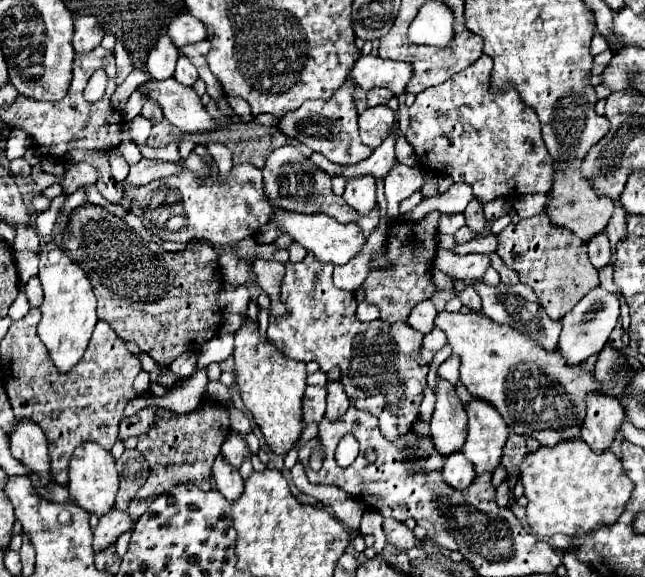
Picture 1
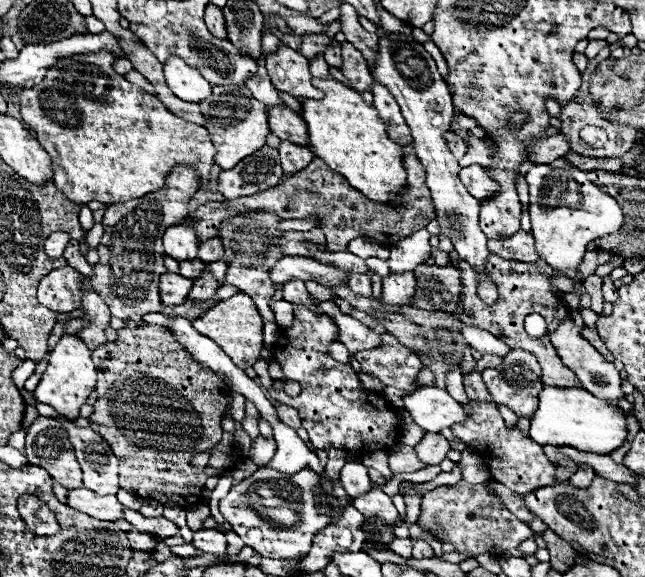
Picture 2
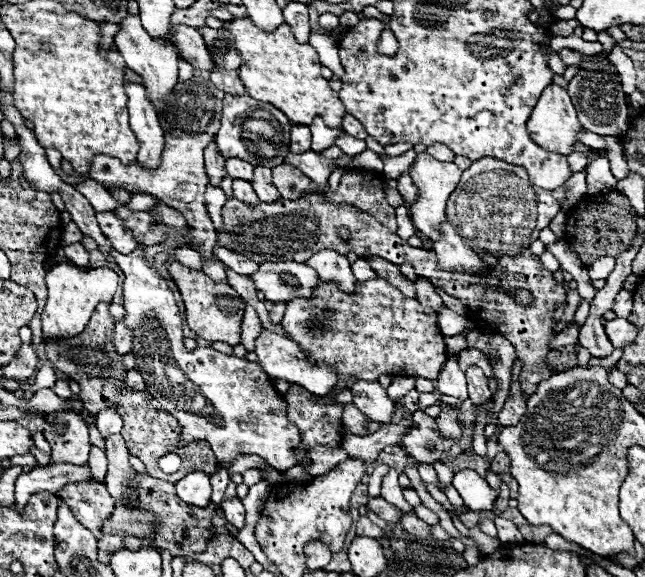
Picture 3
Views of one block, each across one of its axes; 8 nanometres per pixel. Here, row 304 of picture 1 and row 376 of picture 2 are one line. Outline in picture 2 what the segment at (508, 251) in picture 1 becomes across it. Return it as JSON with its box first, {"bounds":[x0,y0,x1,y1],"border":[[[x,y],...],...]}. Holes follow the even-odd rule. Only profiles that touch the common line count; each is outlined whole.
{"bounds":[458,254,580,386],"border":[[[490,254],[488,264],[486,264],[486,274],[488,274],[488,278],[492,278],[496,282],[498,292],[500,292],[498,302],[492,306],[484,304],[476,294],[478,272],[474,272],[470,268],[470,264],[464,264],[462,260],[460,260],[458,268],[462,272],[462,314],[460,314],[460,322],[464,322],[466,326],[476,326],[476,328],[482,328],[482,330],[494,334],[496,338],[506,342],[510,348],[524,348],[524,350],[532,352],[542,366],[542,384],[544,386],[580,386],[574,372],[564,368],[562,360],[556,356],[556,350],[552,348],[552,344],[548,340],[550,332],[556,330],[556,324],[560,324],[560,320],[564,320],[564,316],[568,316],[568,312],[570,312],[564,306],[564,302],[550,292],[548,278],[554,276],[554,272],[552,272],[552,268],[548,268],[548,264],[544,264],[542,260],[538,260],[536,264],[520,264],[516,260],[504,260],[496,254]],[[534,312],[546,318],[546,324],[548,324],[546,336],[534,338],[534,336],[528,336],[524,332],[524,318],[528,314],[534,314]]]}

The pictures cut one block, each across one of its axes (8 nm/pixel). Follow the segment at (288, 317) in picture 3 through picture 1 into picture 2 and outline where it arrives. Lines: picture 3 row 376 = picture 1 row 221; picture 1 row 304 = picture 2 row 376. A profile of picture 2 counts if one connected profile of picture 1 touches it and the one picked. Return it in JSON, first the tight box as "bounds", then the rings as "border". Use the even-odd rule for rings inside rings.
{"bounds":[358,334,424,392],"border":[[[382,334],[382,346],[374,350],[358,352],[360,368],[382,380],[384,386],[412,392],[416,388],[416,376],[424,368],[414,352],[408,352],[394,336]]]}

